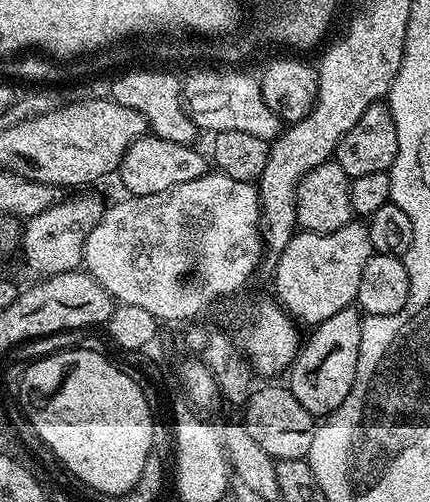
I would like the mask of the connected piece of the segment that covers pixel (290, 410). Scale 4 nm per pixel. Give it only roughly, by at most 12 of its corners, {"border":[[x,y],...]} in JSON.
{"border":[[288,385],[243,403],[245,430],[277,462],[304,459],[318,423]]}

